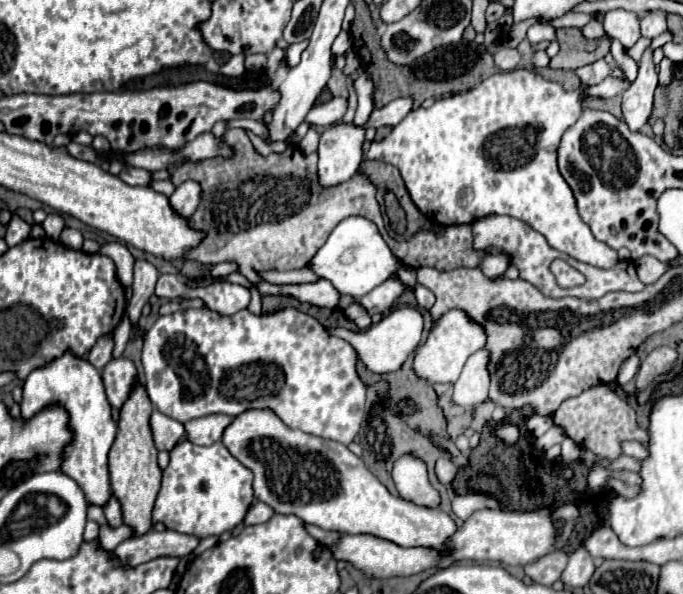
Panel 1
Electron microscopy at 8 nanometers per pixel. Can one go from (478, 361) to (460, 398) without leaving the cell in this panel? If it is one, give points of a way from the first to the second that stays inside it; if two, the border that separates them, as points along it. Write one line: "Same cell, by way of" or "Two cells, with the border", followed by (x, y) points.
Same cell, by way of (465, 380)

